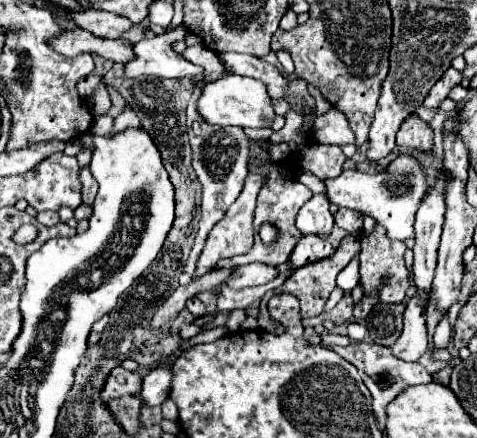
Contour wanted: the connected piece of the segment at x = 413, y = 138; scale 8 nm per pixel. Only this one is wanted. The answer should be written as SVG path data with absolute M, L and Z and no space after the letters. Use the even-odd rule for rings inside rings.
M407 116L405 122L401 124L399 128L399 134L397 134L397 144L403 148L403 150L423 150L423 152L429 152L431 146L433 146L433 130L427 122L423 122L419 116Z

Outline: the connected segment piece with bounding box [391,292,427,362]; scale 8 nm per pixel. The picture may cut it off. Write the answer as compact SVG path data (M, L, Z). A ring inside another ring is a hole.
M417 292L405 308L405 314L403 314L405 328L403 328L399 340L395 342L395 346L391 348L397 358L407 362L416 362L427 352L425 312L427 312L427 308L423 308L423 304L419 300L419 292Z

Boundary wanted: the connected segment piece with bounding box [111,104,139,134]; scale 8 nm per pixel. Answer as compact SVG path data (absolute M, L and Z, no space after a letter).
M127 104L127 106L123 108L123 112L115 118L115 128L113 128L111 134L119 132L119 130L125 130L127 126L139 126L139 116L135 114L135 110L133 110L129 104Z

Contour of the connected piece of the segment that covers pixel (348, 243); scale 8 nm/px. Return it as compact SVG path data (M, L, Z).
M349 234L349 236L345 236L343 240L341 240L341 244L339 244L339 248L333 252L333 256L329 256L329 258L323 258L323 260L319 260L319 262L313 262L313 264L309 264L309 266L301 266L301 268L297 268L279 288L275 288L275 290L269 290L265 296L263 296L263 300L261 300L261 316L259 316L259 326L263 328L263 330L267 330L267 332L271 332L271 334L281 335L285 332L285 328L277 322L277 320L273 320L273 318L269 318L271 314L269 314L269 310L267 310L267 302L271 300L271 296L273 294L293 294L293 296L297 296L299 298L299 302L301 302L301 318L309 318L309 316L319 316L321 312L323 312L323 304L327 302L327 298L329 298L329 294L333 292L333 288L335 288L335 278L337 278L337 274L353 260L353 256L357 256L361 252L361 244L359 244L359 238L355 236L355 234Z

